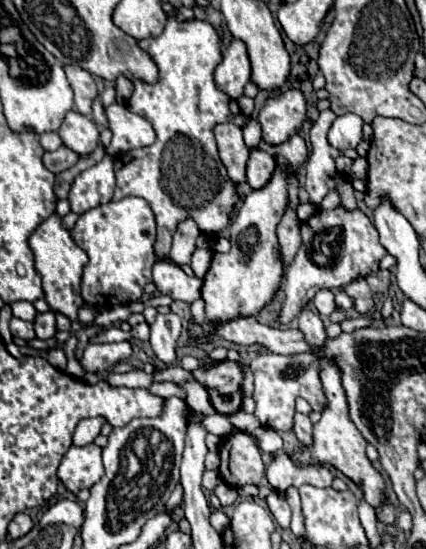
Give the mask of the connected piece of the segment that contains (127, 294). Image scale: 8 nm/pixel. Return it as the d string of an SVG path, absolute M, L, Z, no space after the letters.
M125 197L89 209L77 219L71 237L89 257L81 281L81 295L87 305L107 309L141 299L143 287L151 281L151 267L157 261L153 253L155 215L147 201L141 197Z

